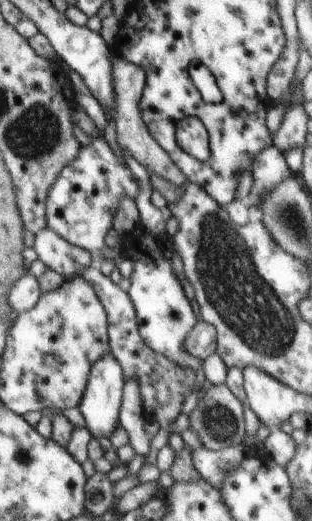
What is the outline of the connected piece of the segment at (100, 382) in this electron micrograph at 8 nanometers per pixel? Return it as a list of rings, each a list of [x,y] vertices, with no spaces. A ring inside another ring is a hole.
[[[112,354],[103,356],[103,360],[99,360],[91,372],[89,372],[89,380],[87,380],[87,388],[83,392],[81,404],[79,404],[79,412],[83,414],[86,429],[95,438],[109,438],[118,424],[121,423],[121,403],[123,396],[124,376],[121,365],[113,358]]]

